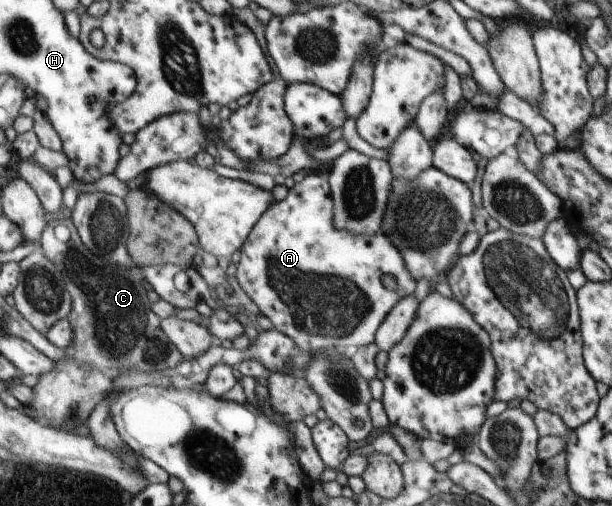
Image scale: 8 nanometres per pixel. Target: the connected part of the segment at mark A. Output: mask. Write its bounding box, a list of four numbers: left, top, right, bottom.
[237,172,415,351]

